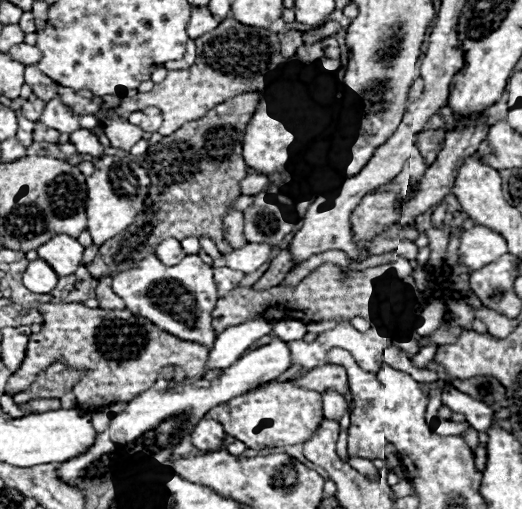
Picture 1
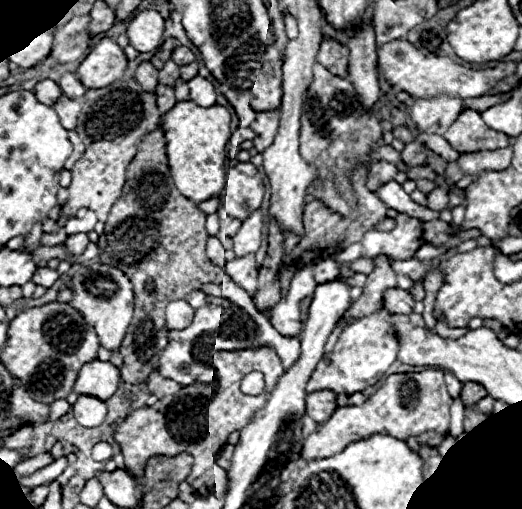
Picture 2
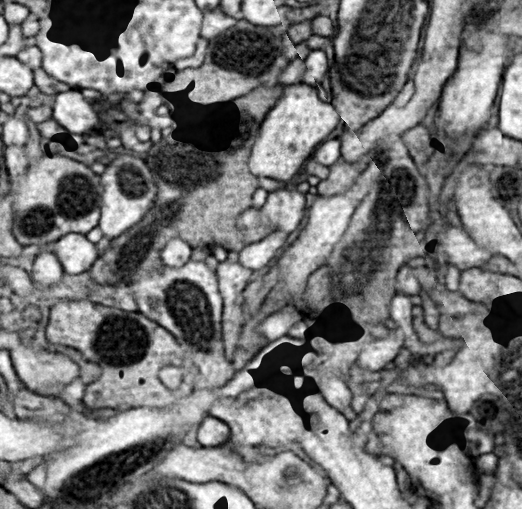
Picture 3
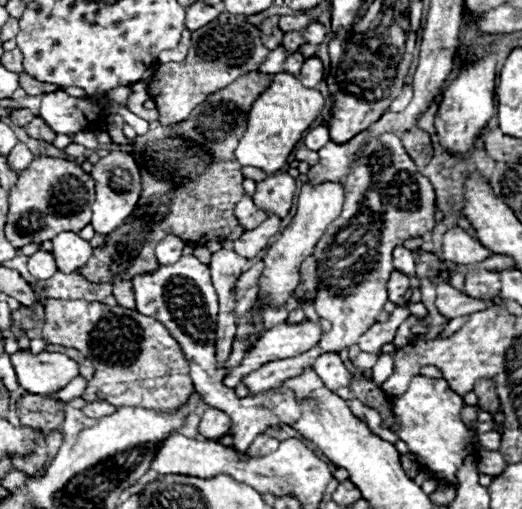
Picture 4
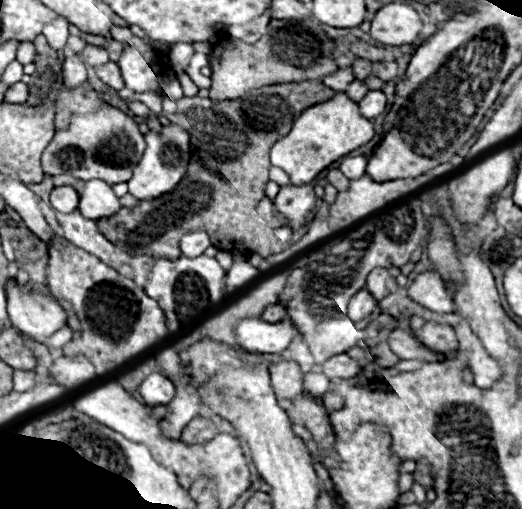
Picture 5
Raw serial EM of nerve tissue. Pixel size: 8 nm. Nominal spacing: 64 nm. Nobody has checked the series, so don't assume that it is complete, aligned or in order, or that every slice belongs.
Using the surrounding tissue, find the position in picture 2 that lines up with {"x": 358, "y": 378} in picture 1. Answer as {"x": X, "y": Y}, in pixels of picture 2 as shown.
{"x": 408, "y": 269}

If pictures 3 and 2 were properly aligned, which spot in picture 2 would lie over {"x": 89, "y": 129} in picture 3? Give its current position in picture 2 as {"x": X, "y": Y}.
{"x": 35, "y": 270}

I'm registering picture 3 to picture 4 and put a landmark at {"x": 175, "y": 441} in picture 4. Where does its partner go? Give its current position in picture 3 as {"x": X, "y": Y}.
{"x": 172, "y": 447}

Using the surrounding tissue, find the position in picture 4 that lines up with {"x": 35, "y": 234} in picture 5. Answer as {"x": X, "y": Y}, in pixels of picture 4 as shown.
{"x": 25, "y": 305}

